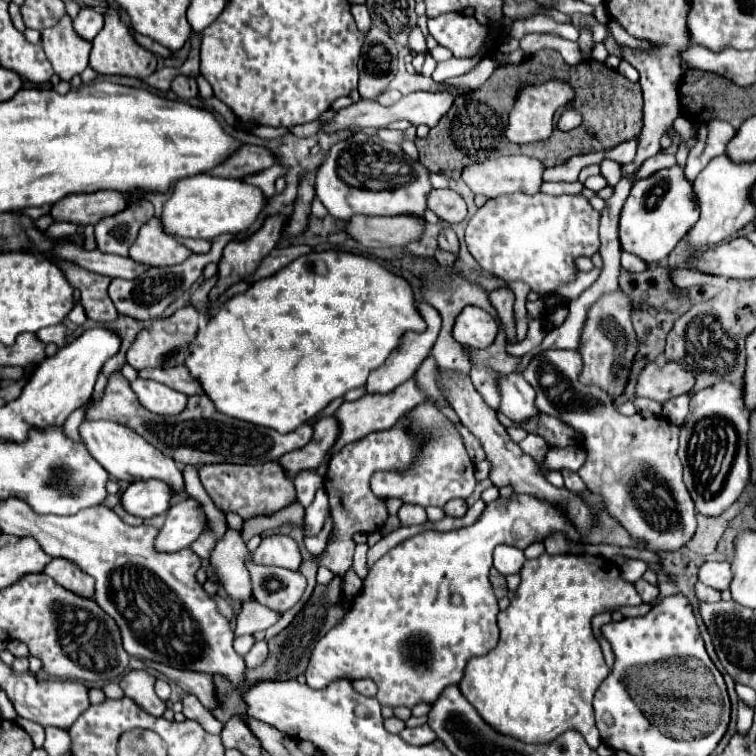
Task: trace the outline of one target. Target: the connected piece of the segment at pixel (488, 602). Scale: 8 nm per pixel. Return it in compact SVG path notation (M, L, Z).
M513 494L511 498L499 496L487 504L481 518L471 526L451 532L423 532L411 540L403 540L393 550L397 554L389 552L375 562L363 582L363 592L355 598L353 610L317 642L305 670L307 684L311 688L325 688L337 678L371 678L377 682L377 700L381 706L413 708L417 702L433 704L447 686L459 684L471 658L485 656L497 646L499 606L489 582L495 546L507 544L525 550L529 544L543 542L555 532L563 532L571 542L581 542L581 534L561 506L529 494Z

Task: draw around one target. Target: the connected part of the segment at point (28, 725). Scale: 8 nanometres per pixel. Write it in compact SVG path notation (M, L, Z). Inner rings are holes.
M17 718L15 722L17 722L23 730L27 730L27 734L31 736L35 748L41 748L41 746L43 746L43 740L45 740L45 730L43 730L43 726L33 724L33 722L29 722L29 720L23 720L23 718Z

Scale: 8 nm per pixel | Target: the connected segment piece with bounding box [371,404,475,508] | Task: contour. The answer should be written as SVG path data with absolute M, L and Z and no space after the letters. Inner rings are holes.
M419 404L409 412L413 426L425 434L423 446L419 448L419 458L415 464L399 474L399 472L377 472L371 478L371 490L381 498L401 498L409 504L439 506L443 508L453 498L469 498L475 490L475 466L465 452L461 436L455 432L453 424L431 404Z

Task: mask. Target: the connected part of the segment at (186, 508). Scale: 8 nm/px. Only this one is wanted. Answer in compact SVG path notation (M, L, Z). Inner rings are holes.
M193 498L181 500L173 504L167 512L167 522L157 536L157 550L161 552L177 552L181 548L191 546L193 540L199 538L205 526L205 512L201 504Z

